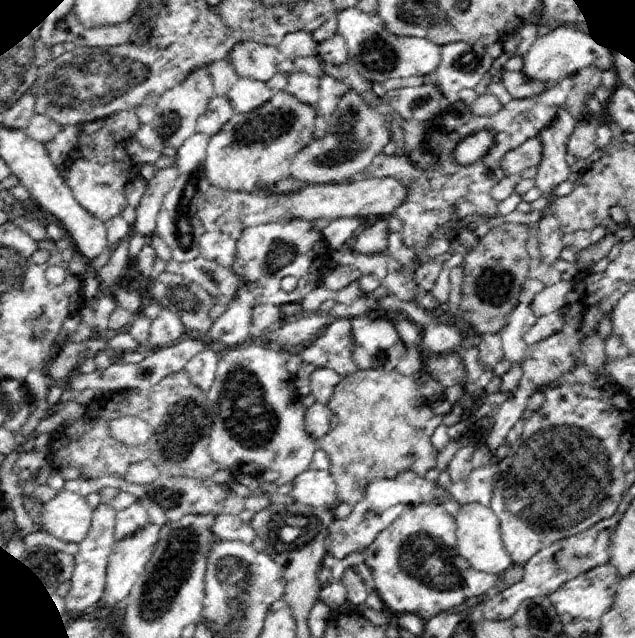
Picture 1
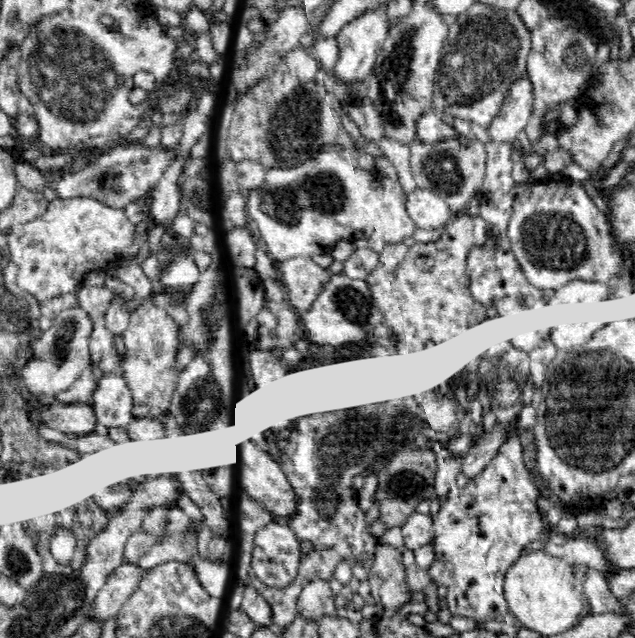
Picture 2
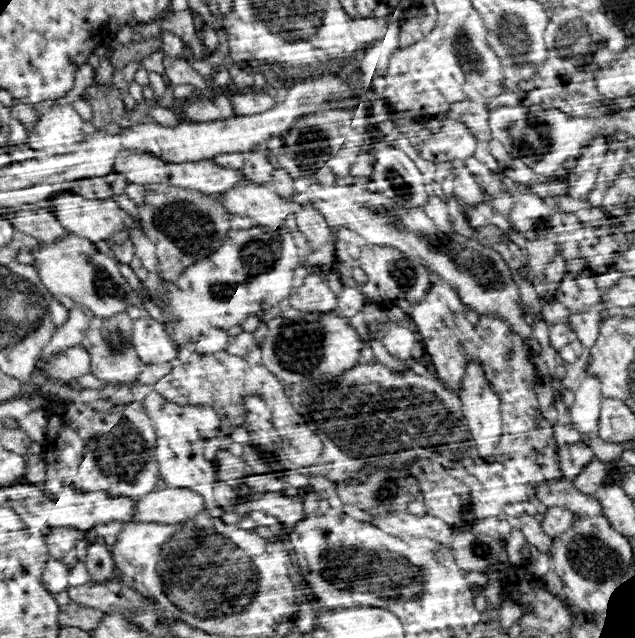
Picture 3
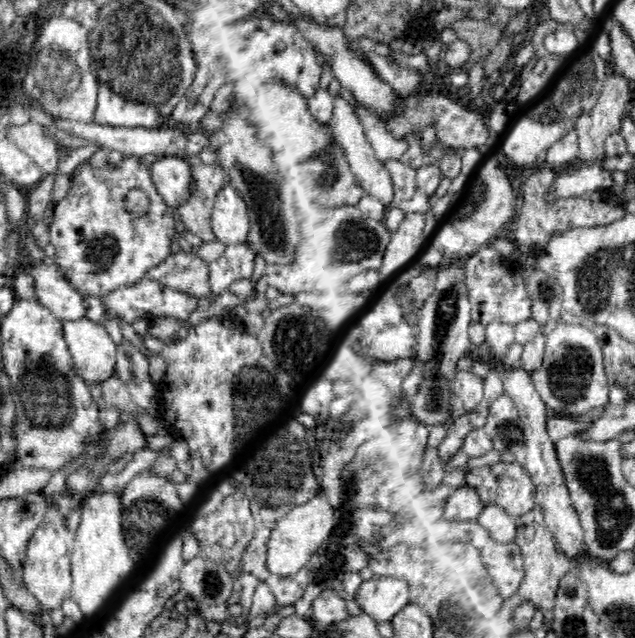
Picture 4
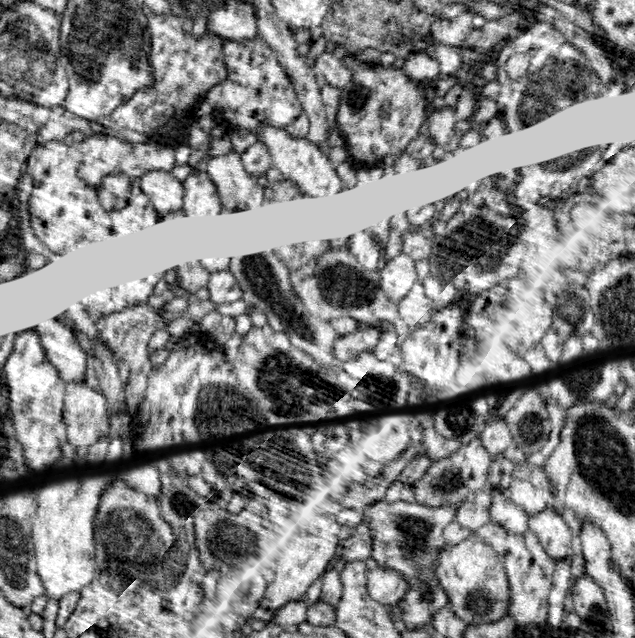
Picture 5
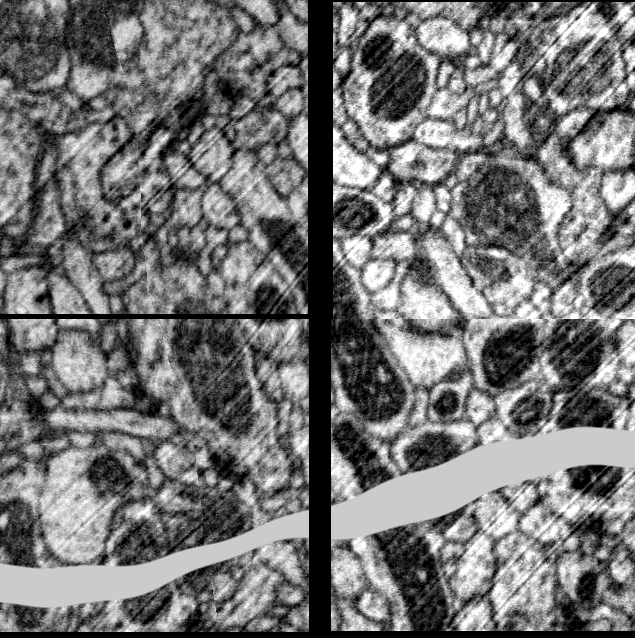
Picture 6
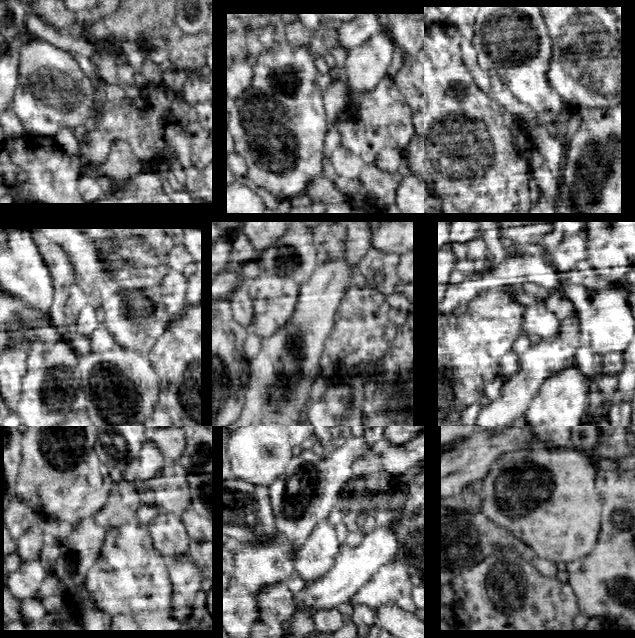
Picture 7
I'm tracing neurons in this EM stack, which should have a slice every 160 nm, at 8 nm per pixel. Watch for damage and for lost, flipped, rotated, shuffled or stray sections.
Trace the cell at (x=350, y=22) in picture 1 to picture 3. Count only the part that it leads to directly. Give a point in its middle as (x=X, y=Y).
(x=585, y=411)

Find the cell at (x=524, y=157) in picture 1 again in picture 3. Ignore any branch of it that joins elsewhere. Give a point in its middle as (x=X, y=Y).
(x=564, y=493)

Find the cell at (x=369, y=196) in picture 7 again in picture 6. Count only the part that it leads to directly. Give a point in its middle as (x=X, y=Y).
(x=267, y=125)

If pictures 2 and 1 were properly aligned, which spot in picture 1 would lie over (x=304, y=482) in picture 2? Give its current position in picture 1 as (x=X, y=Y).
(x=436, y=216)

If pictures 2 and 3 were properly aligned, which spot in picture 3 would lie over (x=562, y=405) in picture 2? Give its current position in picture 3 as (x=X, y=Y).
(x=228, y=546)

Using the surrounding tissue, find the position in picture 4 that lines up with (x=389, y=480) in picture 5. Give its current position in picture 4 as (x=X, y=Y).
(x=368, y=486)

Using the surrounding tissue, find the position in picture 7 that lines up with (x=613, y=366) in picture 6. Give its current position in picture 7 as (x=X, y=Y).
(x=18, y=416)

